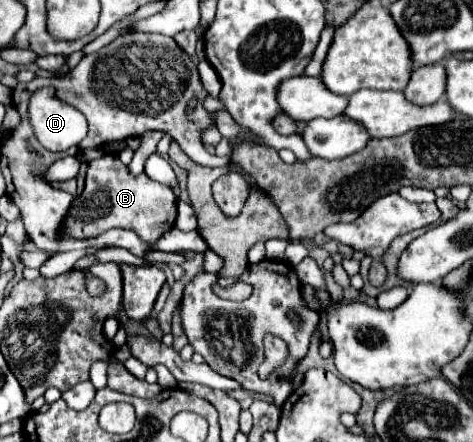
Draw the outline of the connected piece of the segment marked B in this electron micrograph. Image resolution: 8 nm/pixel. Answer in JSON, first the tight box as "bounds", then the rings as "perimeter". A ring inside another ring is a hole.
{"bounds":[65,153,177,243],"perimeter":[[[105,153],[89,163],[85,191],[69,209],[65,233],[75,239],[89,239],[105,233],[111,227],[123,227],[135,231],[143,241],[153,243],[173,227],[175,215],[177,197],[169,185],[149,179],[145,173],[131,175],[129,167],[123,165],[115,153]]]}

